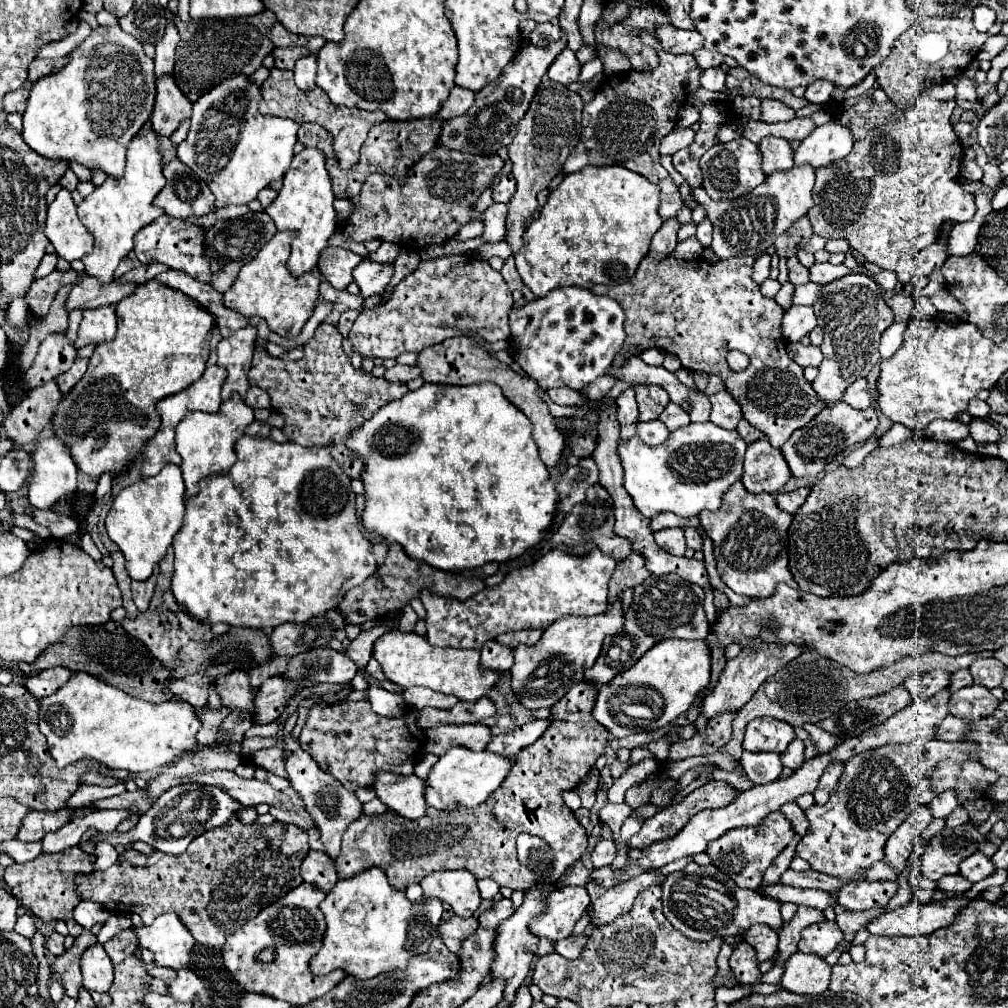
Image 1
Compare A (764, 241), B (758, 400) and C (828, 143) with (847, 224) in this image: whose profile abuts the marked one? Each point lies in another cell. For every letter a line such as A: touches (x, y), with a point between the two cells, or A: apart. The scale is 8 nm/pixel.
A: touches (811, 193)
B: apart
C: touches (849, 151)

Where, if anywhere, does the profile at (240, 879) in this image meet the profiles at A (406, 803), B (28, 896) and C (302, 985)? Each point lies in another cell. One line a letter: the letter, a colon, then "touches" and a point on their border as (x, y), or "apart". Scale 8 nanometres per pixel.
A: apart
B: touches (74, 883)
C: touches (256, 914)

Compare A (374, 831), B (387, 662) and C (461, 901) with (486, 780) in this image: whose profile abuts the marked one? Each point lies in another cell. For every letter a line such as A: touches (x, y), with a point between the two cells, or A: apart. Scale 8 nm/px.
A: touches (500, 784)
B: apart
C: apart

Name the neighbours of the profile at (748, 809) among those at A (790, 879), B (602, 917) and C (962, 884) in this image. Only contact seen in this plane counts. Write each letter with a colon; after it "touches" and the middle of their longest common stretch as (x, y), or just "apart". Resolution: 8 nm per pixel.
A: apart
B: touches (621, 882)
C: apart

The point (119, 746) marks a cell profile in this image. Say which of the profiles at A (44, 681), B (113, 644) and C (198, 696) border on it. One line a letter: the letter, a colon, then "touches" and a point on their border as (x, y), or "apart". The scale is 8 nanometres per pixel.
A: touches (58, 688)
B: touches (118, 688)
C: touches (189, 704)

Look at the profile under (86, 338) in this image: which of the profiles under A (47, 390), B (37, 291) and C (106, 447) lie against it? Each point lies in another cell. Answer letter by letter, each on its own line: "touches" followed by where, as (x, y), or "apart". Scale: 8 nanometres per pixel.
A: apart
B: apart
C: touches (115, 329)

